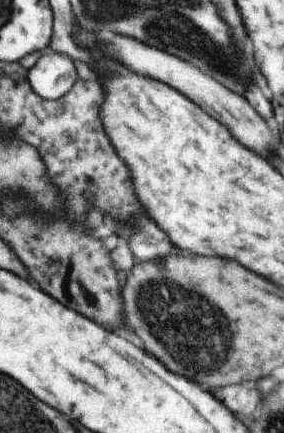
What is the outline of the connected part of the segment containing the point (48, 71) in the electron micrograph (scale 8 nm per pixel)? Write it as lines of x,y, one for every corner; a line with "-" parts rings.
54,52
40,57
28,70
26,79
41,97
57,101
74,88
79,78
68,55

